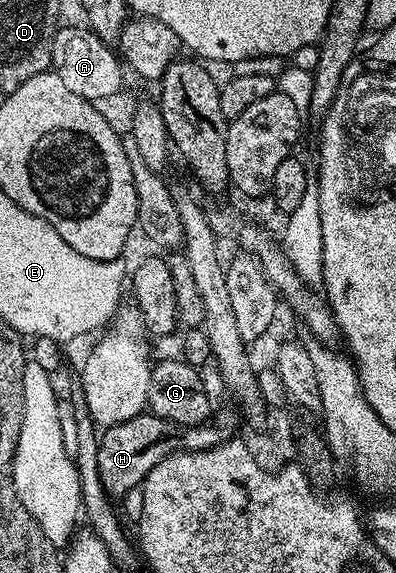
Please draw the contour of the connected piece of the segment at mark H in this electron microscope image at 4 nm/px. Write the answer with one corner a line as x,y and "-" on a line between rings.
219,408
211,419
201,425
182,428
180,425
159,418
150,411
141,412
133,419
106,428
100,434
97,443
97,470
99,479
103,479
103,487
110,498
125,497
136,490
144,482
145,476
151,472
163,459
178,451
203,451
214,449
215,446
230,440
237,429
238,414
229,409

